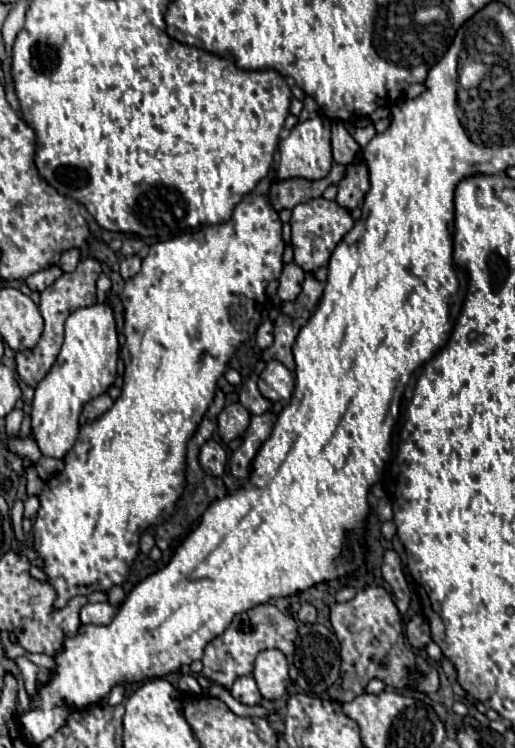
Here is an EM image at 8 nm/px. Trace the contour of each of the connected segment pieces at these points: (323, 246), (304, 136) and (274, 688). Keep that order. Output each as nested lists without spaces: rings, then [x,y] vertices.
[[[325,197],[311,199],[307,203],[301,203],[293,209],[291,217],[291,243],[295,253],[295,263],[305,271],[311,273],[323,265],[329,263],[331,251],[337,247],[339,239],[353,227],[353,219],[347,209],[339,207],[337,201],[327,201]]]
[[[315,117],[315,119],[307,119],[303,123],[297,123],[291,129],[289,137],[283,139],[279,145],[281,161],[275,170],[275,179],[285,180],[289,177],[303,177],[303,179],[315,181],[315,179],[323,179],[325,175],[329,175],[331,165],[333,165],[331,125],[332,122],[327,117]]]
[[[279,649],[261,651],[255,659],[253,675],[263,699],[279,699],[285,693],[289,679],[285,655]]]

